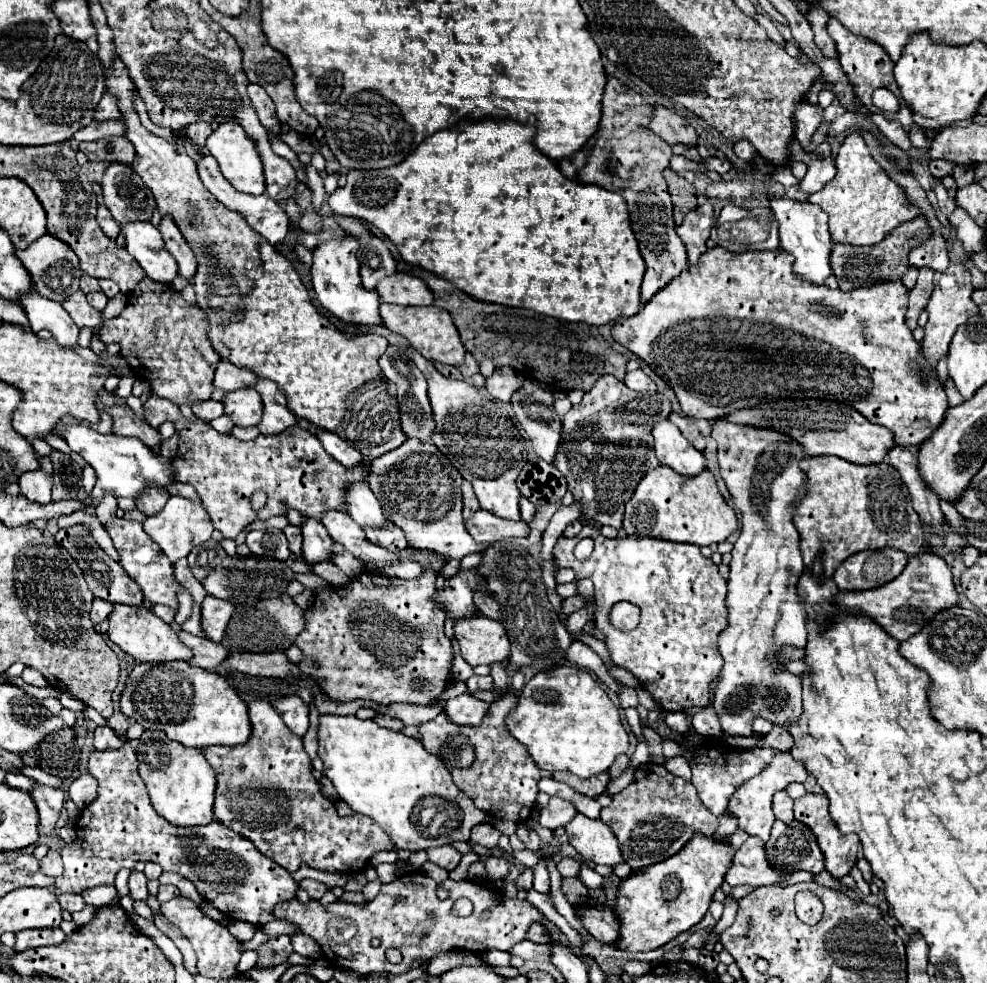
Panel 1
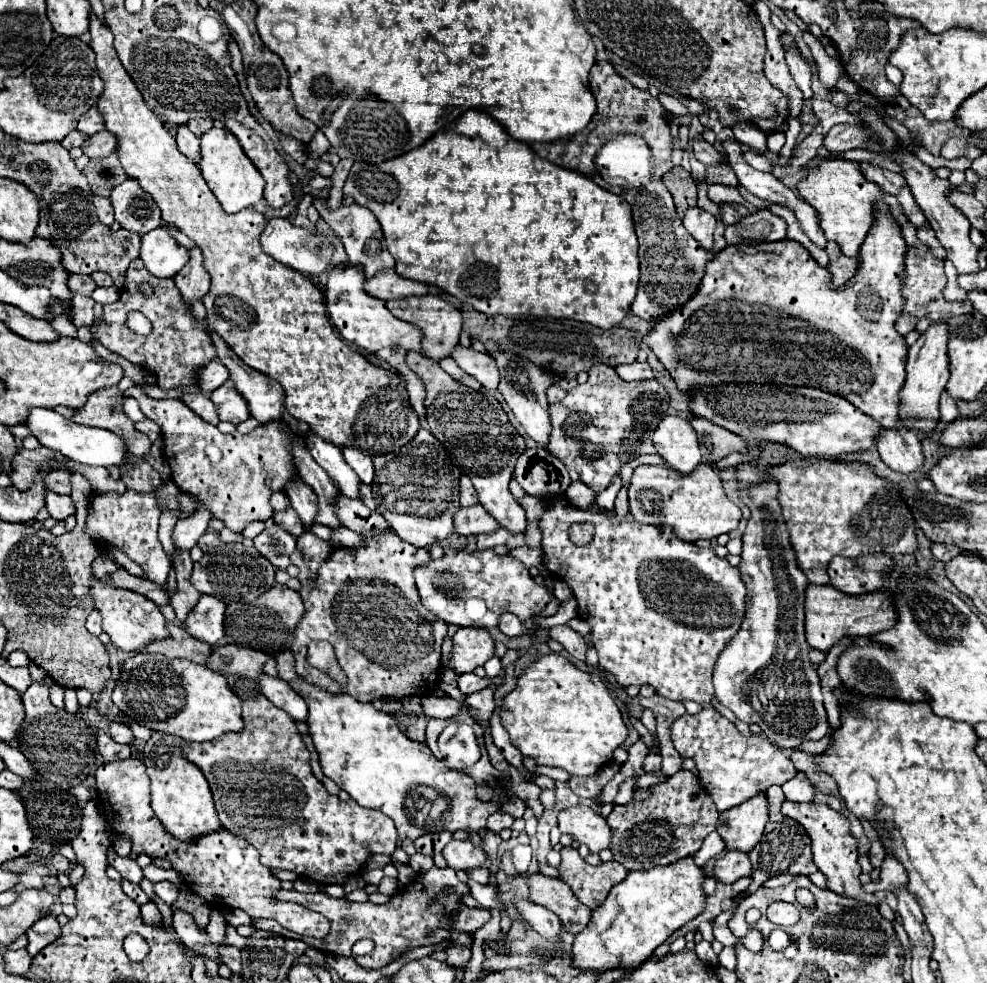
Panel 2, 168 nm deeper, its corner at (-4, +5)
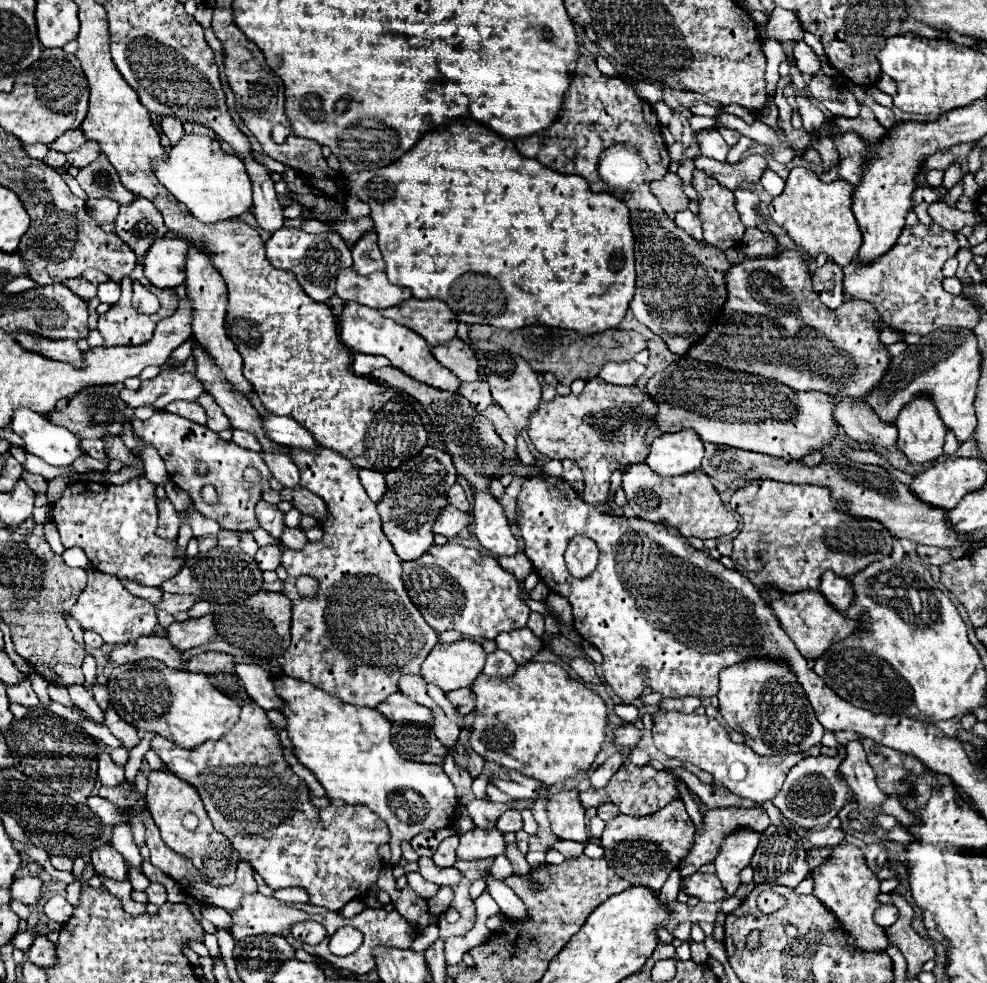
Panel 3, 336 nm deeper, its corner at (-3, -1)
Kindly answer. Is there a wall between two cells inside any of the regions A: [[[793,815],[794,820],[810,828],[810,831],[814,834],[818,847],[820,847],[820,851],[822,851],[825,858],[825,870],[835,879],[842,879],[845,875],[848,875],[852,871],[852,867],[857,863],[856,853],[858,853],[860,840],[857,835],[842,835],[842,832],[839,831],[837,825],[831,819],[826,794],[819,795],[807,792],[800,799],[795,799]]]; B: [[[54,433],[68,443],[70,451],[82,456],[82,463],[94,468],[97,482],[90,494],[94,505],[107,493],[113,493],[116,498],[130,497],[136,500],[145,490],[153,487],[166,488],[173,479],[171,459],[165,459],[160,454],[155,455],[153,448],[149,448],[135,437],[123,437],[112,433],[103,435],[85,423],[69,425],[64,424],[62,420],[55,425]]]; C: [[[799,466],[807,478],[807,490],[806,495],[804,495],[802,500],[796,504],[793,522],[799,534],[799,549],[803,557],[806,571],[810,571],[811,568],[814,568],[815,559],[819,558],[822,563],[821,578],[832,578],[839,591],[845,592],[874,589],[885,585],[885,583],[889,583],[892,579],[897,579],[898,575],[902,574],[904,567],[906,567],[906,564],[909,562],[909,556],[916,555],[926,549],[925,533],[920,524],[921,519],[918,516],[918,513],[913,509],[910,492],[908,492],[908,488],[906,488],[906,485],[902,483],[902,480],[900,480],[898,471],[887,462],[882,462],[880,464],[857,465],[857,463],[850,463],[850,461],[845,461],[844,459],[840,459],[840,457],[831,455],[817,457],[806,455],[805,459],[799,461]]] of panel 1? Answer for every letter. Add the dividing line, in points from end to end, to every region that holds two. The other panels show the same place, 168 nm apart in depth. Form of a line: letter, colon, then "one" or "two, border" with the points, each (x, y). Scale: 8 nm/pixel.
A: one
B: one
C: two, border (908, 556), (902, 550), (890, 547), (860, 550), (846, 558), (833, 571), (831, 577)

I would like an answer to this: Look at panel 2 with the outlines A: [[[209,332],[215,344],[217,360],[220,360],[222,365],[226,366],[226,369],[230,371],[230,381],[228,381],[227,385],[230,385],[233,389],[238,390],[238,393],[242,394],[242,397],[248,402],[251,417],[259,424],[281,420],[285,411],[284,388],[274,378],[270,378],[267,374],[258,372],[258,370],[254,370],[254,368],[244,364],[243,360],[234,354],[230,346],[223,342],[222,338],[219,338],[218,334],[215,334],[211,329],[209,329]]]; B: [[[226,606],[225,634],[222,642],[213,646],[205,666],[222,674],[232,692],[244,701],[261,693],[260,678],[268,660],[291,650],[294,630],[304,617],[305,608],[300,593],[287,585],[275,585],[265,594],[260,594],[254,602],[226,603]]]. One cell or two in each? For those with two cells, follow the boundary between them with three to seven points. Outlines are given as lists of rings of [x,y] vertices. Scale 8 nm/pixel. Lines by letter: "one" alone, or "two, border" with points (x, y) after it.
A: one
B: two, border (222, 642), (259, 649), (270, 653), (274, 657)

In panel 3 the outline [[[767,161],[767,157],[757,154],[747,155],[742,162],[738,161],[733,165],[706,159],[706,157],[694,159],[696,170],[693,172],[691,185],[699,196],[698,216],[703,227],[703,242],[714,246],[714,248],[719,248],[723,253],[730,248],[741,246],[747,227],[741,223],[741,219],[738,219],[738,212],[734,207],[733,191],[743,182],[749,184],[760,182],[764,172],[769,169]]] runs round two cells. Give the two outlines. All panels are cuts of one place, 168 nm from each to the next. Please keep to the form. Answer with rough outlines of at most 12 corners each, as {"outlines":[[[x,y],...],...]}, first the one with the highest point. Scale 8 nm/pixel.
{"outlines":[[[750,154],[733,165],[695,158],[696,169],[709,173],[724,189],[760,182],[767,157]],[[696,169],[703,242],[721,252],[741,246],[747,227],[732,190]]]}

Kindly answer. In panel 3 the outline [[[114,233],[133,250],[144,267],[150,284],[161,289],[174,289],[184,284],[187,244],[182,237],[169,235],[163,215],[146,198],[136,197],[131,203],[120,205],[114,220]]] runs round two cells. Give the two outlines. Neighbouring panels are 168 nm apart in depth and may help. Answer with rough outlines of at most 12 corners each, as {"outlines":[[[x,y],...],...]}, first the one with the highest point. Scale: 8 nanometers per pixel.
{"outlines":[[[141,197],[120,205],[114,233],[144,259],[169,236],[161,212]],[[155,240],[140,260],[150,284],[183,285],[186,241]]]}

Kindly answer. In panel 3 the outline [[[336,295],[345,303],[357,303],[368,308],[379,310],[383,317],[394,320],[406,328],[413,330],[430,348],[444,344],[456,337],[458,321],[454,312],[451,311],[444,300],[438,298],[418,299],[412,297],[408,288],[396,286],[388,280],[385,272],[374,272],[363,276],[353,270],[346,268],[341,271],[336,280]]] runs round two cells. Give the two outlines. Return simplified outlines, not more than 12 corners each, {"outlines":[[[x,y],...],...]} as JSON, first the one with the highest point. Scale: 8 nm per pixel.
{"outlines":[[[340,272],[336,295],[379,311],[412,298],[385,272]],[[409,298],[381,310],[430,348],[456,337],[444,300]]]}

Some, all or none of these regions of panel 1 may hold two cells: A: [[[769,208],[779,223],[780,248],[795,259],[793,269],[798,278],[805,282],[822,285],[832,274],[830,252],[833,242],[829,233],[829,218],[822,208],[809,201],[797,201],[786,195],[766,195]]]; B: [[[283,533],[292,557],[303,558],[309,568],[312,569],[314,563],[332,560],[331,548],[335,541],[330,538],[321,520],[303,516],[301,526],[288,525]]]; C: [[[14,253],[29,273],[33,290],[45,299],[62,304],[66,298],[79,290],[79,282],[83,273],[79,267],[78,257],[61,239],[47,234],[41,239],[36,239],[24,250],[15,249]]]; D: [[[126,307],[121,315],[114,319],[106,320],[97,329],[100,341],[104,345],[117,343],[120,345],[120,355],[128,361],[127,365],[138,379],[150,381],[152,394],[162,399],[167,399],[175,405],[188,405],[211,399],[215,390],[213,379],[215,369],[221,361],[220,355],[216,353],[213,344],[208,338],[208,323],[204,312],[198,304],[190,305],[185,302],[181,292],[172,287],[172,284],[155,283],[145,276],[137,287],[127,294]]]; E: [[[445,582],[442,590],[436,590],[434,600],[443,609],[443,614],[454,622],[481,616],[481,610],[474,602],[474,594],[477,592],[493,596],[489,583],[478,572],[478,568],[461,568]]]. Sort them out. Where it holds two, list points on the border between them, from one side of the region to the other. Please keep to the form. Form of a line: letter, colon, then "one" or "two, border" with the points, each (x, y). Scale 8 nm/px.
A: one
B: two, border (300, 526), (301, 554), (303, 557)
C: one
D: one
E: one

